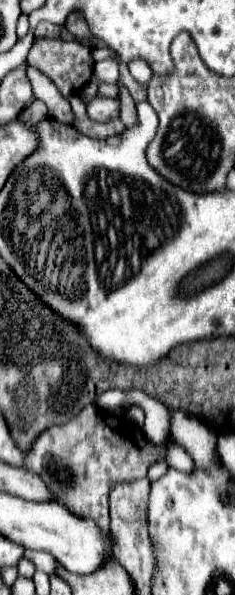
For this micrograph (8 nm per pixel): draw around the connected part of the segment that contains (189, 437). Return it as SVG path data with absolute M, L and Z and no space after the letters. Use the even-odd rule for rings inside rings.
M172 410L172 436L194 458L196 468L210 470L216 460L216 436L198 418Z

